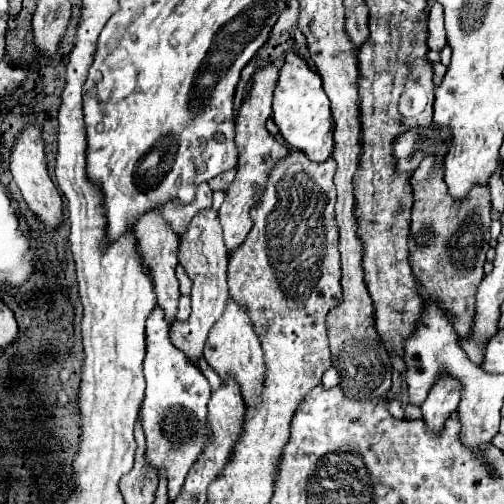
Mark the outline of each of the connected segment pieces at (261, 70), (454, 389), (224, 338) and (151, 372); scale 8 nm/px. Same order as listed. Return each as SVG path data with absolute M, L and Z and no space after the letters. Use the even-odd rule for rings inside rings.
M274 61L266 63L264 67L258 67L250 79L250 89L244 95L240 109L238 109L238 117L236 117L236 145L240 147L238 149L238 153L240 153L238 171L236 171L234 183L226 191L224 203L218 211L218 219L224 229L224 241L226 241L228 251L236 249L244 241L244 237L250 233L250 229L252 229L250 209L256 205L256 199L260 199L260 195L264 193L264 183L268 181L268 175L270 175L274 163L278 163L280 159L284 159L290 153L286 145L278 143L266 131L266 119L272 113L272 93L276 87L276 79L278 79L278 67Z
M440 373L436 383L432 385L426 401L420 407L424 423L430 429L440 431L444 421L448 419L448 415L452 411L456 411L458 401L460 401L460 383L456 379L452 379L452 375Z
M228 301L224 315L220 321L210 329L208 341L204 345L204 359L206 363L220 375L222 381L236 379L240 385L242 397L246 401L246 407L260 407L260 395L264 391L264 359L260 341L252 329L252 323L248 315L232 301Z
M154 309L148 317L146 323L146 359L144 359L144 377L146 377L146 395L142 401L142 409L140 409L140 417L142 417L142 429L146 435L146 465L156 469L156 473L164 473L166 481L168 481L168 503L172 503L186 479L186 473L190 471L190 467L194 465L194 461L200 457L200 451L204 451L204 443L208 443L208 411L206 411L206 403L210 399L210 385L206 381L206 377L202 375L202 371L198 367L194 367L186 355L176 349L170 339L168 339L168 323L164 321L164 313L162 309Z

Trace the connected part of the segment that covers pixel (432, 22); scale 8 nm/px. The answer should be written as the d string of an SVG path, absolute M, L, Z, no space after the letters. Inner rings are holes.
M434 3L428 15L428 47L432 51L440 51L446 45L446 29L444 29L444 13L442 5Z

